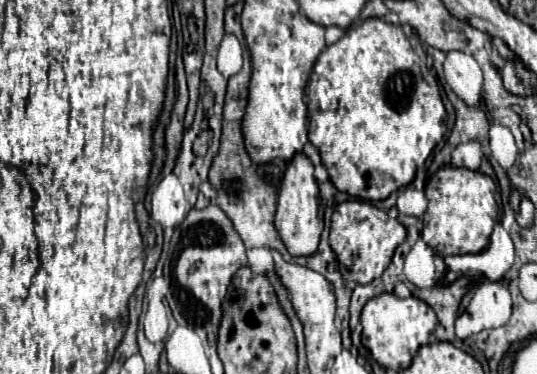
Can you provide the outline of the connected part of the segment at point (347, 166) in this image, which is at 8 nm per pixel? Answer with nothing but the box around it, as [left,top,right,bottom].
[306,19,446,201]

